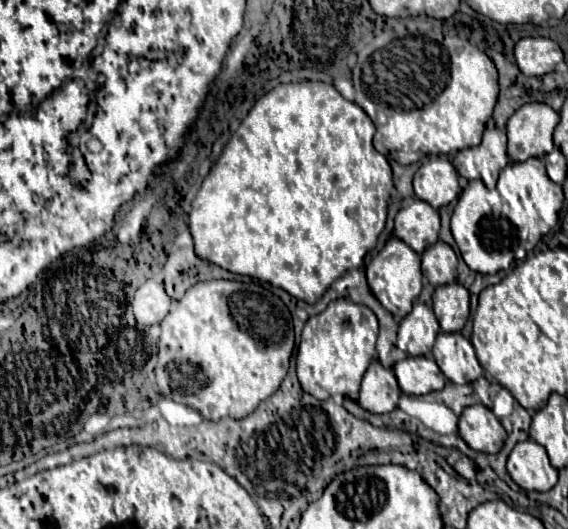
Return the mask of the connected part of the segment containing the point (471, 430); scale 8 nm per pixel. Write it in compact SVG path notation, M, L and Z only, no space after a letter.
M482 404L464 408L458 420L458 432L472 450L484 454L500 452L506 440L506 430L502 428L500 420Z

